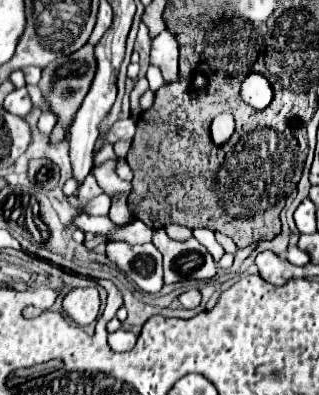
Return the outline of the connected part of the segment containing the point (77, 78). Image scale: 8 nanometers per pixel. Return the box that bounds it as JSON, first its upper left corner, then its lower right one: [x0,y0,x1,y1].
[38,44,96,144]

